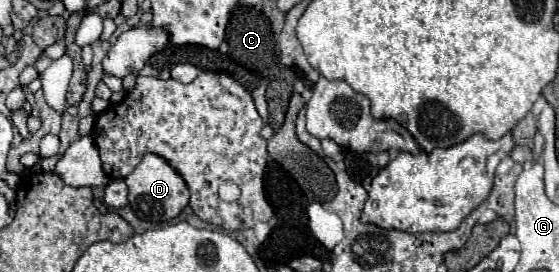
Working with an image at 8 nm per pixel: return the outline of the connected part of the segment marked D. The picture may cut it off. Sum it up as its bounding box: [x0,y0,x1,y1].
[125,154,189,222]

